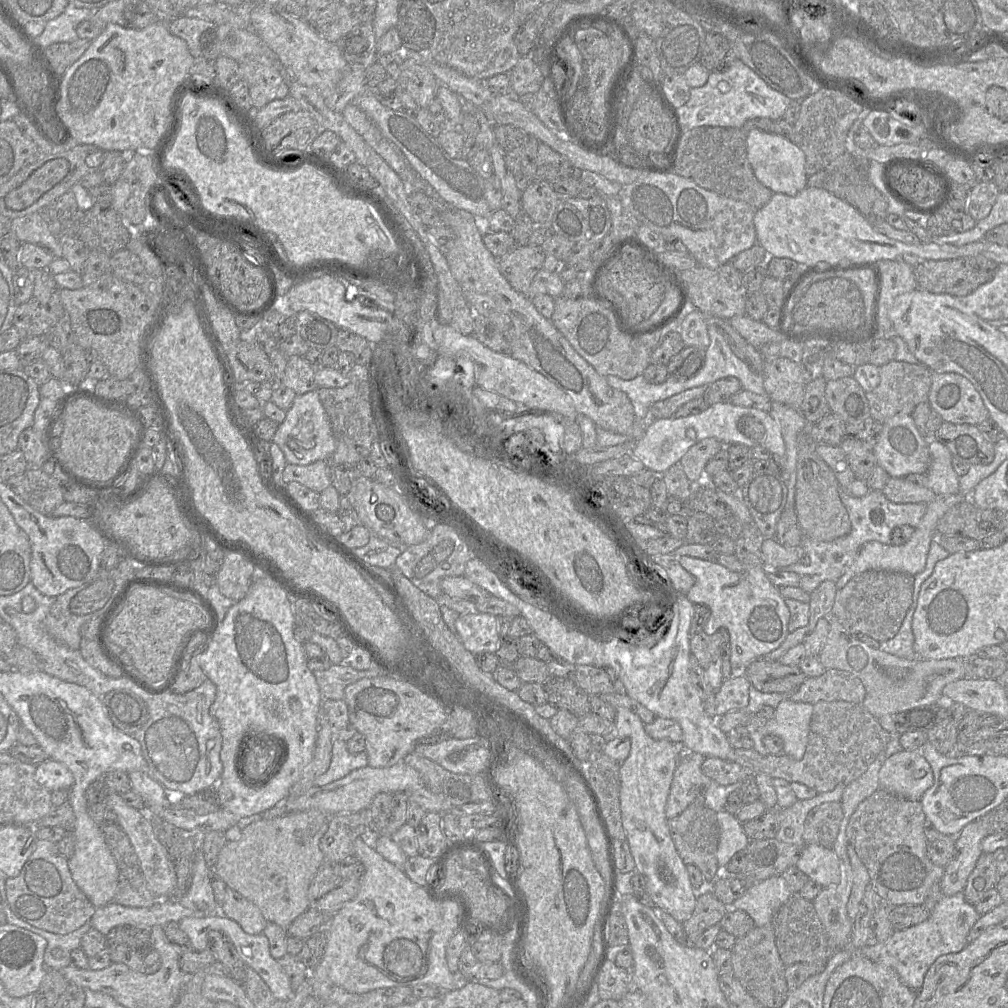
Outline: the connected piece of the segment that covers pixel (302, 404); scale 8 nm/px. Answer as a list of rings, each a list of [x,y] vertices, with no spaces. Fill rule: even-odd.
[[[317,390],[296,395],[272,442],[280,447],[288,464],[308,465],[318,460],[329,462],[336,450],[336,440]]]

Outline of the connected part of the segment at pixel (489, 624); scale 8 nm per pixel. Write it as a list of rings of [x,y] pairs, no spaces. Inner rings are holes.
[[[489,613],[459,615],[455,633],[471,653],[495,653],[500,646],[497,616]]]

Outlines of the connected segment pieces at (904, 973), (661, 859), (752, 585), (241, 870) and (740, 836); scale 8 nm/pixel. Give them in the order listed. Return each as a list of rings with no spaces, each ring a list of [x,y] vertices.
[[[963,891],[952,896],[941,895],[927,920],[896,930],[887,940],[874,946],[864,946],[860,953],[873,962],[892,968],[904,985],[919,991],[926,972],[938,957],[960,952],[967,946],[969,931],[980,916],[974,905],[965,900]]]
[[[627,708],[616,709],[614,735],[630,739],[629,756],[620,764],[620,810],[623,828],[635,869],[646,879],[652,901],[680,923],[692,915],[698,892],[690,882],[687,868],[671,838],[665,807],[673,774],[684,748],[669,740],[655,740],[645,731],[640,717]]]
[[[679,556],[679,563],[695,579],[686,597],[692,604],[702,604],[710,609],[710,618],[703,633],[714,634],[720,627],[725,627],[730,636],[730,660],[734,672],[742,672],[752,661],[767,656],[776,650],[789,634],[789,608],[779,592],[779,588],[772,584],[767,576],[765,566],[746,567],[734,572],[710,560],[703,560],[689,556]]]
[[[309,810],[245,822],[240,838],[227,841],[220,850],[213,871],[227,887],[258,907],[267,922],[287,930],[309,908],[308,889],[325,861],[320,841],[329,821],[325,813]]]
[[[727,811],[717,812],[720,827],[720,839],[716,852],[718,865],[723,868],[739,851],[745,850],[750,840],[747,837],[743,824]]]

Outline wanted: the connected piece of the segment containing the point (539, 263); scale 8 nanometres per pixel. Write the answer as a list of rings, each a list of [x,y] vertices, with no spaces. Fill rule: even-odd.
[[[541,246],[516,247],[498,258],[498,265],[513,289],[528,294],[531,282],[542,269],[545,258]]]

